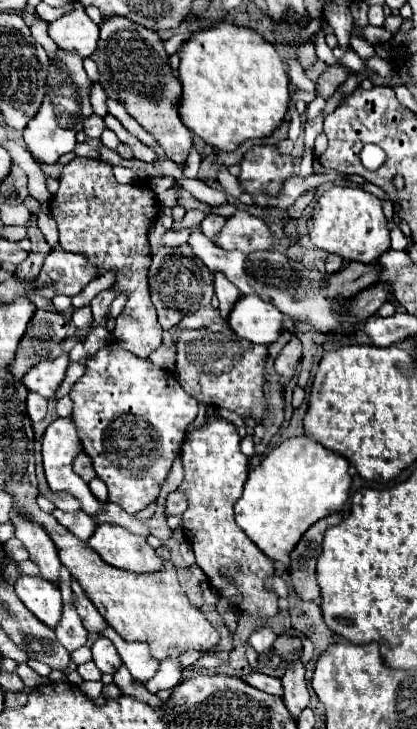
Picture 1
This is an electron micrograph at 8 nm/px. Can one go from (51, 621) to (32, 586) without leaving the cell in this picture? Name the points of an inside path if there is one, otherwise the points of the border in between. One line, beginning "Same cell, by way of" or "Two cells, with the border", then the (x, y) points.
Same cell, by way of (51, 599), (37, 593)

